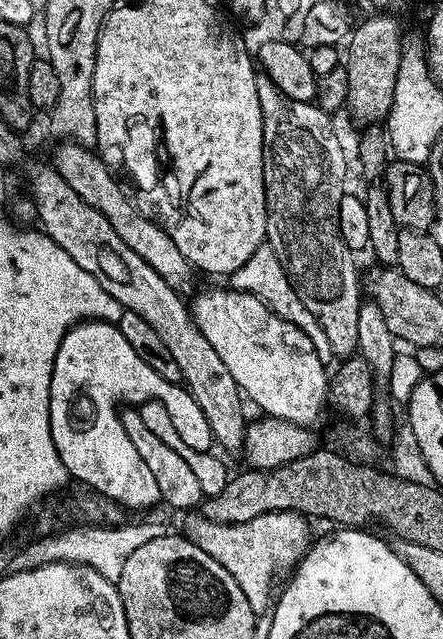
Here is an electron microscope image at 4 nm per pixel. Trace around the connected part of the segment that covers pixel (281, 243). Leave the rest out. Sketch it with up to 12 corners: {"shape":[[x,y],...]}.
{"shape":[[256,74],[267,244],[333,358],[362,281],[333,118]]}

